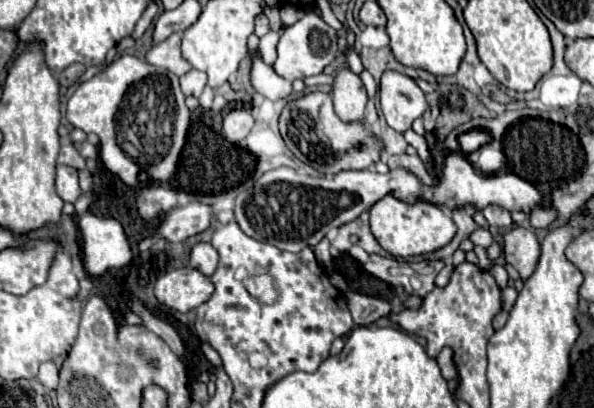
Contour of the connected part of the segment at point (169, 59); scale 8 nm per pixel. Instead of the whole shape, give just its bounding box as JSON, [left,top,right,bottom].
[146,34,192,76]

